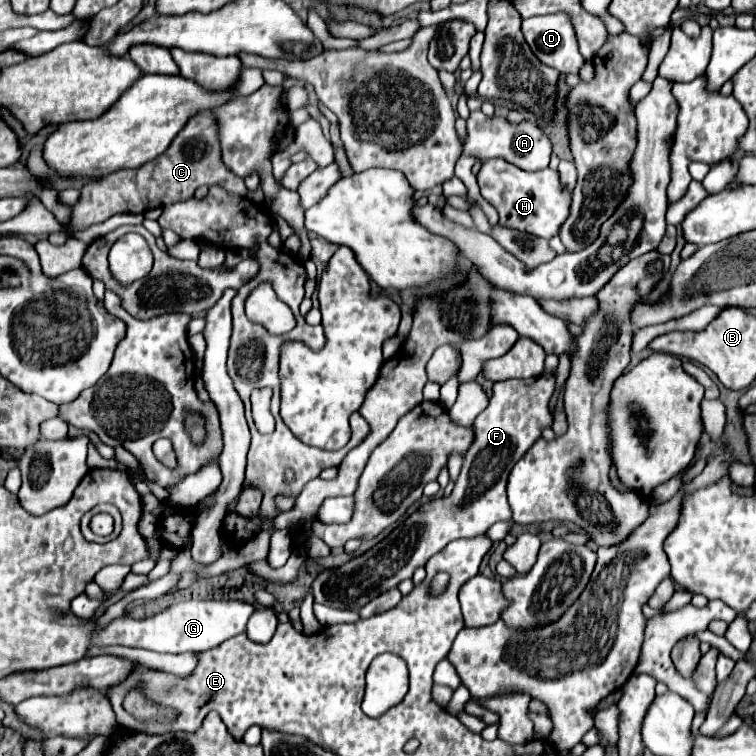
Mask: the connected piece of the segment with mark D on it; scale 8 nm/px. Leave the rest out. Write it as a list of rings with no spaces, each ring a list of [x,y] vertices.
[[[566,13],[530,17],[522,21],[522,35],[532,53],[548,67],[564,73],[578,73],[584,57],[578,51],[578,41]]]

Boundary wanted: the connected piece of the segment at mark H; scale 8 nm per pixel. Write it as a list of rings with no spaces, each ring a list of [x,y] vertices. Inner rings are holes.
[[[488,159],[478,173],[478,185],[482,197],[496,207],[502,227],[552,239],[570,215],[572,193],[560,183],[560,173],[550,167],[540,171],[524,171],[504,159]]]

